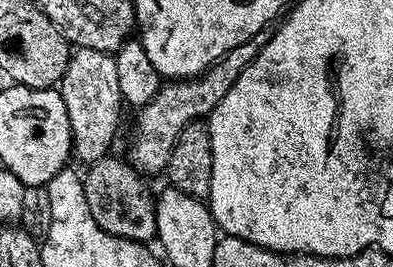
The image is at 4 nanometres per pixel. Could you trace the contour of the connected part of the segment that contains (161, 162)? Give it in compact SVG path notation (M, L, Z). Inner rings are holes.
M269 28L255 32L251 40L231 48L231 52L224 54L218 62L214 62L197 77L166 81L161 91L146 106L136 111L137 123L133 126L133 139L129 142L127 155L133 169L142 176L160 175L167 160L171 160L171 148L175 148L179 132L183 132L188 122L208 119L209 113L217 107L219 100L223 100L223 96L227 96L227 92L231 92L235 80L243 76L243 72L252 64L255 56L259 56L259 52L267 44L267 40L271 40L272 35L273 30Z

